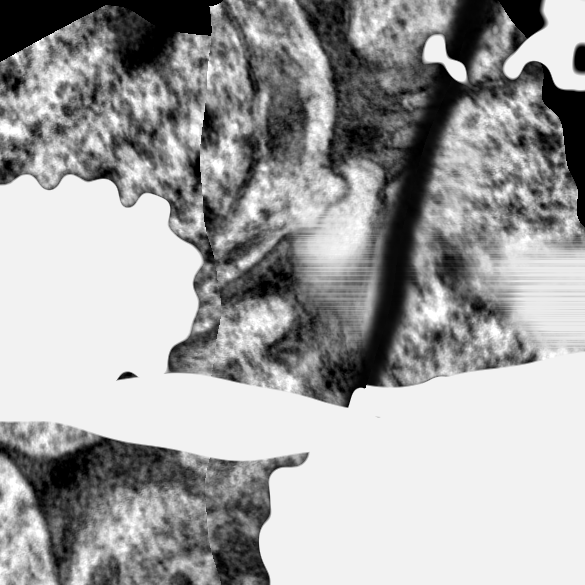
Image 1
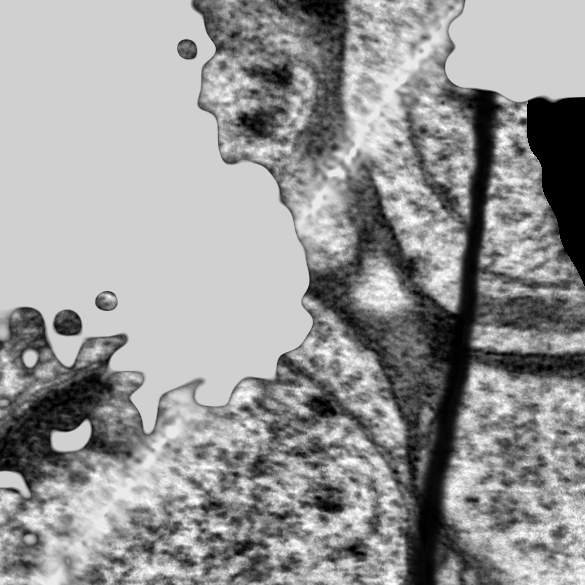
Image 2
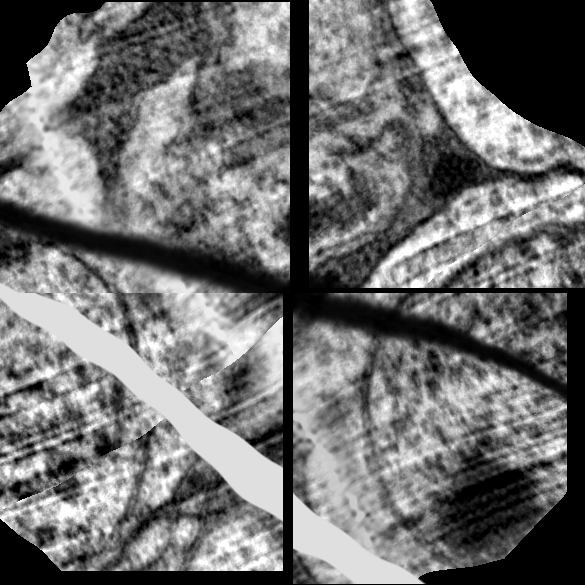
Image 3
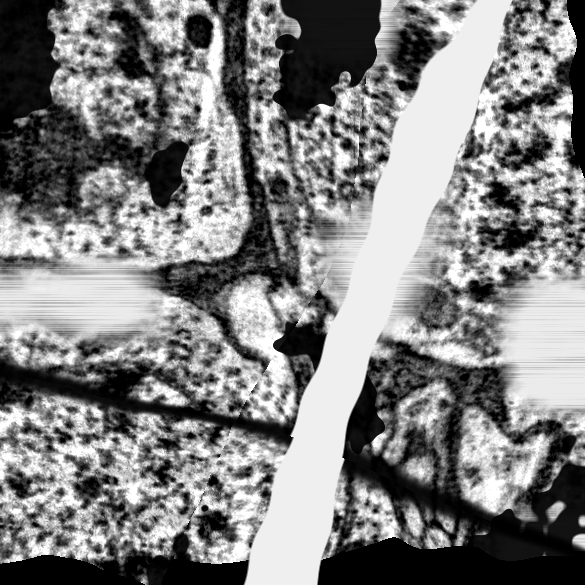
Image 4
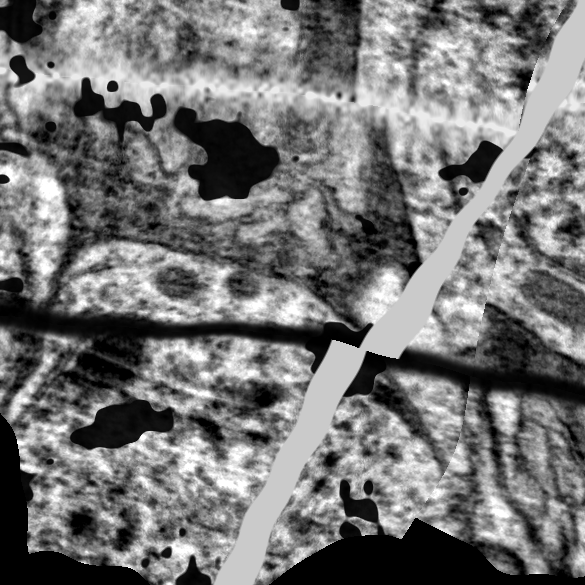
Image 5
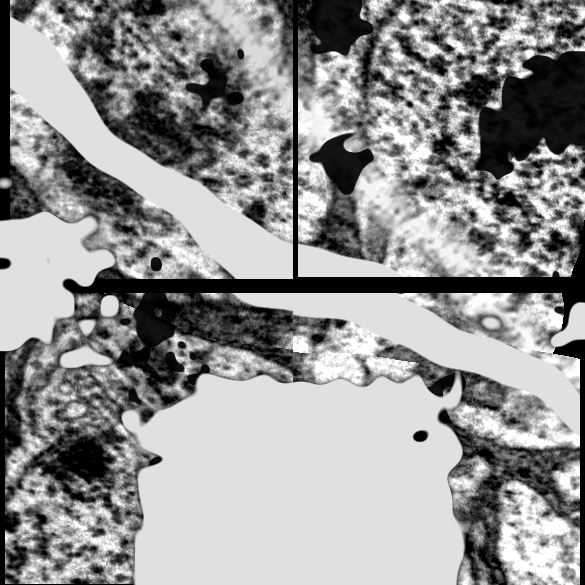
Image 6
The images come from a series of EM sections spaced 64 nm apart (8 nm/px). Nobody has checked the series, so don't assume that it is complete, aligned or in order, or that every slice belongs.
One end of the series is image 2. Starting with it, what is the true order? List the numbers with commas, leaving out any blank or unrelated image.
2, 3, 5, 1, 6, 4

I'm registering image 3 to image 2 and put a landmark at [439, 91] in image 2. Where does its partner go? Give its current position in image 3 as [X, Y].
[433, 311]

